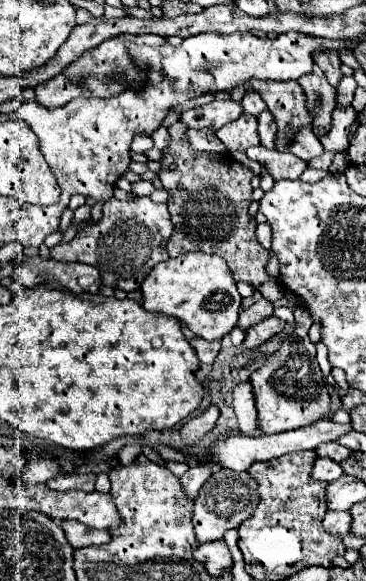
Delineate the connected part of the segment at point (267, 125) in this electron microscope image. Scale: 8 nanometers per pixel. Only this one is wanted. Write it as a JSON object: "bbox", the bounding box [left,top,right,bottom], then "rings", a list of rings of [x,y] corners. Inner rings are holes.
{"bbox":[258,111,276,149],"rings":[[[262,111],[258,115],[258,137],[260,137],[260,145],[266,149],[274,149],[274,139],[276,139],[276,127],[274,127],[274,119],[270,117],[270,111]]]}

